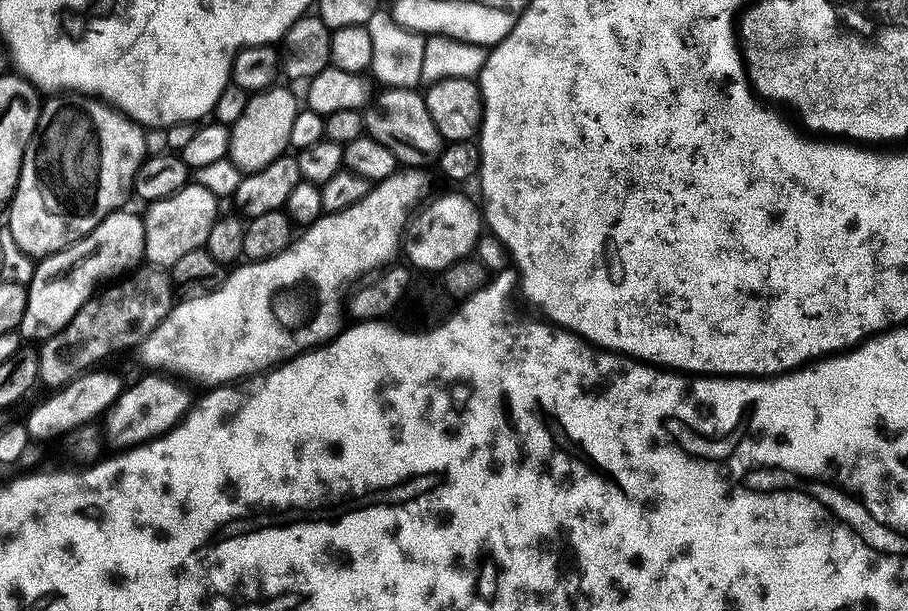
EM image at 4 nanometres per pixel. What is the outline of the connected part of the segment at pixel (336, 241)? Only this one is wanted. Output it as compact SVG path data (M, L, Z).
M419 167L397 170L394 175L373 183L362 202L341 212L321 215L320 219L307 225L301 231L304 233L301 236L299 233L294 242L283 248L277 256L268 260L241 263L233 267L211 292L192 294L187 297L189 300L184 300L181 304L180 301L173 303L164 321L138 346L139 363L149 364L152 367L149 369L159 370L164 374L189 376L200 384L224 386L220 384L240 380L243 376L252 376L255 372L267 373L285 360L293 360L302 352L328 343L345 323L344 299L347 298L352 283L375 268L383 269L389 263L387 260L395 252L401 251L410 217L428 188L426 172Z

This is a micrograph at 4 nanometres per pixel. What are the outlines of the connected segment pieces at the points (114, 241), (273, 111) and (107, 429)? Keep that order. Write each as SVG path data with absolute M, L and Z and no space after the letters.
M128 211L111 212L90 234L35 265L33 278L26 285L26 314L22 314L18 329L25 341L43 342L58 334L101 285L131 273L145 259L144 221Z
M280 87L265 88L263 92L249 95L242 118L230 125L227 159L232 160L241 173L262 170L289 151L298 105L295 94L288 88Z
M144 374L136 384L127 385L103 417L103 439L116 447L113 449L127 450L155 440L157 436L163 436L175 428L190 407L190 399L175 382L175 379L164 374Z

